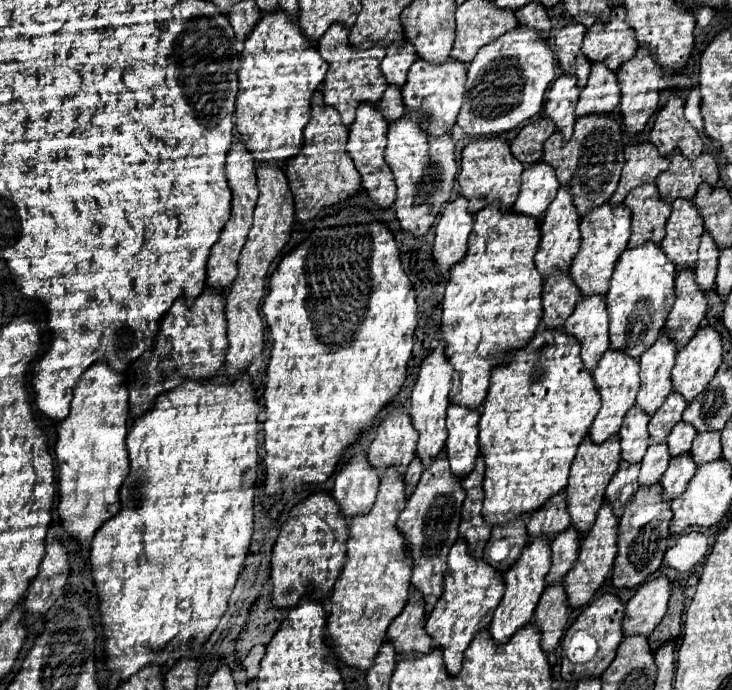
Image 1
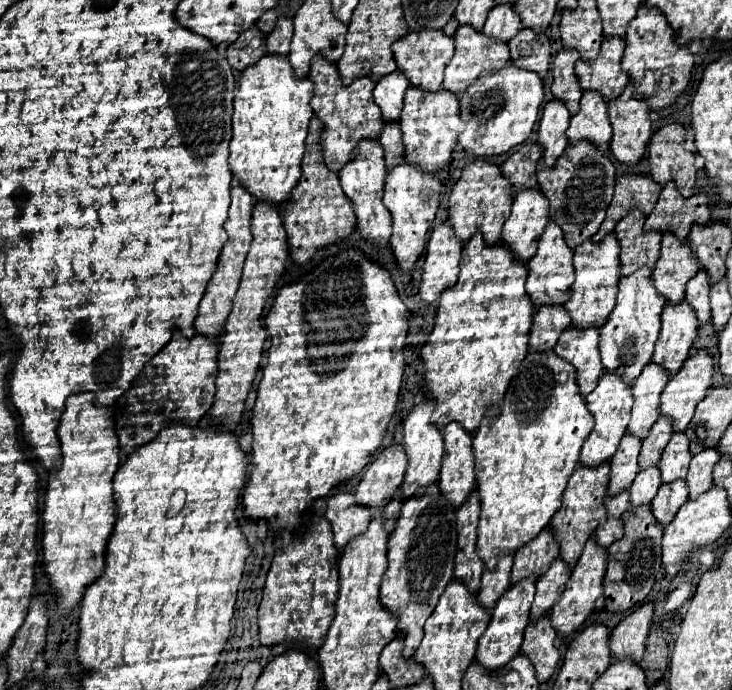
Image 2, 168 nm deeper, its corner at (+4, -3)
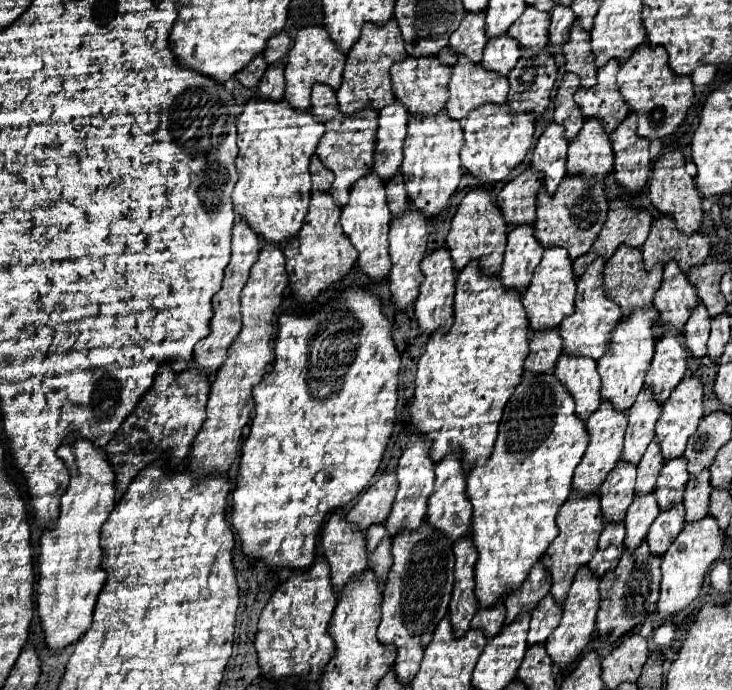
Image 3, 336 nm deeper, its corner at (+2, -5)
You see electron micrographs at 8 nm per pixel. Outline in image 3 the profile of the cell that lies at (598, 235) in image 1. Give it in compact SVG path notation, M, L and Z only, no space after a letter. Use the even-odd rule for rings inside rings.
M602 257L594 259L592 265L586 269L586 273L578 279L578 291L576 291L576 309L570 317L566 317L560 323L560 333L564 339L564 353L566 355L588 355L592 359L600 359L608 345L610 329L620 321L622 309L614 303L614 299L606 297L604 291L604 265L606 261Z

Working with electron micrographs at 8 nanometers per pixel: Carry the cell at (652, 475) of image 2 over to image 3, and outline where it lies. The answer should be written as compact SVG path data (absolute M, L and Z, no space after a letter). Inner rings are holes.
M644 493L644 495L636 495L632 505L628 507L626 513L626 541L624 545L628 549L636 549L640 545L640 541L646 537L650 523L656 519L656 515L660 513L658 501L654 497L654 493Z

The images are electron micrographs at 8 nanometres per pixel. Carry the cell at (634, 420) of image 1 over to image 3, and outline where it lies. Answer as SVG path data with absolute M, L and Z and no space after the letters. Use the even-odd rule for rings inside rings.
M618 461L600 487L602 515L608 521L624 519L626 509L634 499L634 483L636 483L636 465Z

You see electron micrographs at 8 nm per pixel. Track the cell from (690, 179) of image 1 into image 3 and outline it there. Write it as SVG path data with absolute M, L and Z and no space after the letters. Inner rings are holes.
M660 215L642 245L642 255L646 269L652 269L654 263L666 263L674 259L682 271L688 271L710 255L710 237L702 231L684 235L678 231L670 215Z

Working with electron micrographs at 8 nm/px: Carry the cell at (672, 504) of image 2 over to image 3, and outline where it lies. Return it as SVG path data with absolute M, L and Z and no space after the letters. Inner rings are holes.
M672 505L666 511L660 511L654 523L650 525L650 533L646 537L650 551L654 555L664 555L674 537L682 531L684 527L684 505Z

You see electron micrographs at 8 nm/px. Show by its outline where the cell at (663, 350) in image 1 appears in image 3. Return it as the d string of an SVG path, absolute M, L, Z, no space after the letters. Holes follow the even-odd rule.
M650 387L638 393L636 403L628 409L628 431L624 439L622 459L638 463L654 439L654 427L660 417L660 403L654 401Z

